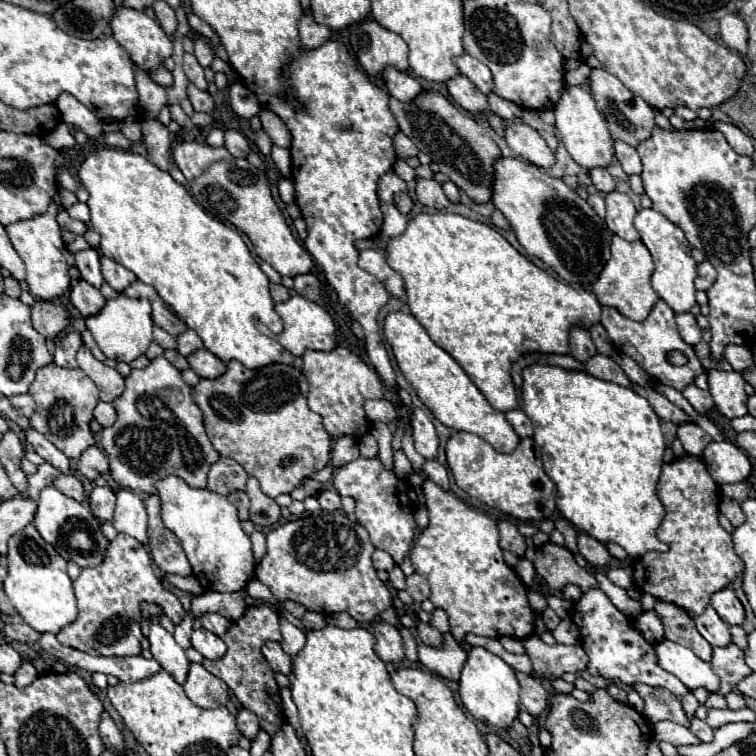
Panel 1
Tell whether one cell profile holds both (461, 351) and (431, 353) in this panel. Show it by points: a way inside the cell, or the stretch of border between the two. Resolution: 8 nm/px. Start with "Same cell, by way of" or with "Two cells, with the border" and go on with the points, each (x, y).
Two cells, with the border (415, 318), (424, 327), (430, 339), (438, 347), (444, 349), (446, 353), (449, 353), (468, 374), (474, 385), (478, 387)

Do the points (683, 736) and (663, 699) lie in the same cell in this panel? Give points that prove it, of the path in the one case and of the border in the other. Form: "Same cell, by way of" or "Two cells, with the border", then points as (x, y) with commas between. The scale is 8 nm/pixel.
Two cells, with the border (651, 724), (657, 723), (658, 721), (668, 720), (673, 721), (678, 725), (683, 725), (684, 727), (690, 728)

